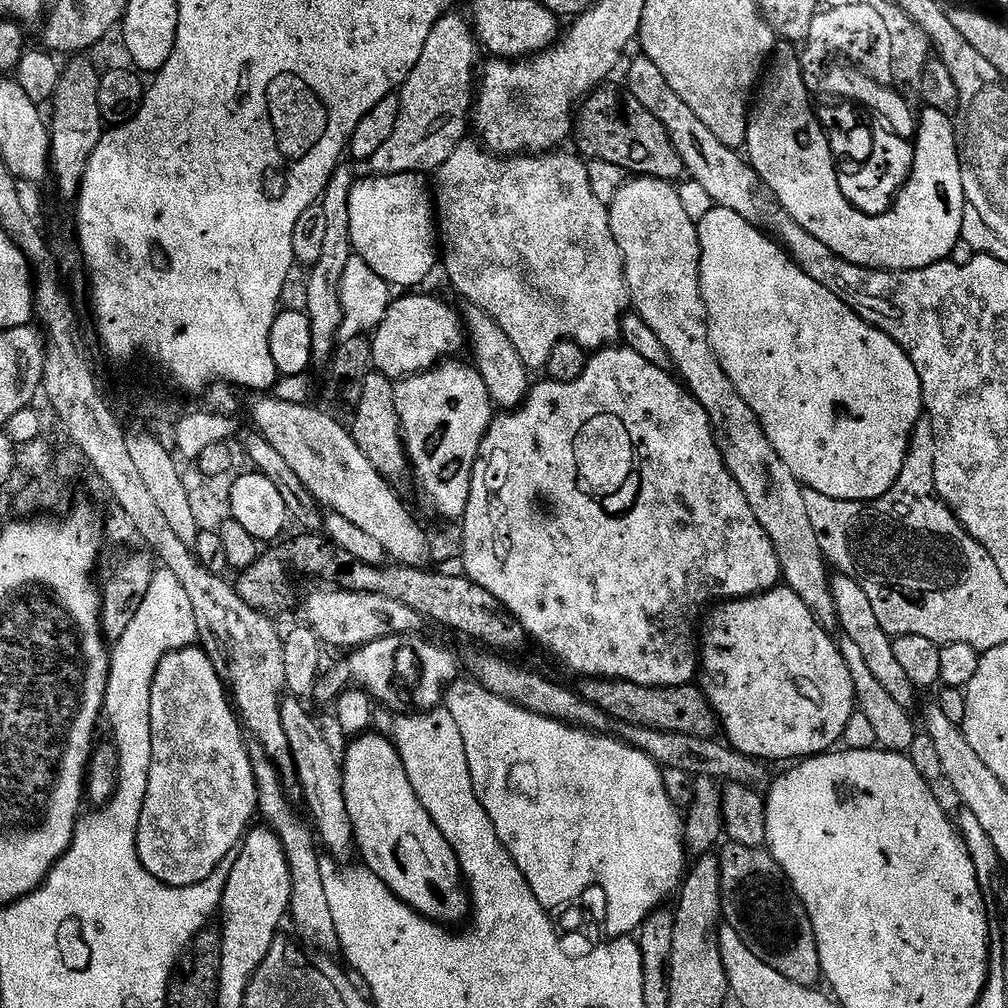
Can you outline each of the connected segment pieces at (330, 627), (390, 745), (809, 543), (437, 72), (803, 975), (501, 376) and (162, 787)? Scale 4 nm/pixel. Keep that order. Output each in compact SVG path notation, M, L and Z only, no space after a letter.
M316 586L320 588L316 588L312 593L309 594L308 597L304 600L304 616L303 619L306 621L308 627L314 630L314 634L320 639L321 645L327 646L328 644L332 648L344 648L343 650L355 650L360 648L363 644L369 644L370 642L374 642L378 638L382 638L383 636L397 636L402 632L420 632L422 626L422 618L418 613L410 608L410 606L402 606L402 602L394 602L394 598L386 598L382 594L366 594L365 592L351 592L350 590L346 590L345 588L338 588L335 586Z
M361 734L353 739L348 753L343 753L344 793L346 810L352 823L352 838L355 851L360 851L363 867L369 868L380 879L397 900L410 906L420 916L445 926L456 926L470 912L470 893L462 879L460 863L442 830L430 818L428 805L418 798L416 787L402 766L395 743L384 734Z
M653 176L625 179L608 204L608 221L612 237L616 240L621 258L624 259L624 277L631 307L642 318L642 322L646 322L646 326L650 326L650 330L658 334L662 346L666 346L666 354L675 375L683 381L687 391L696 397L708 416L718 421L726 466L738 486L742 486L742 494L746 494L746 502L750 502L754 518L758 518L762 530L766 530L770 542L774 542L783 583L790 590L794 590L794 594L798 594L798 598L802 598L806 606L810 606L814 618L823 628L835 629L837 623L830 566L818 546L818 534L814 534L810 513L806 511L805 487L794 478L794 474L790 474L790 466L786 466L786 462L778 458L778 450L770 446L770 438L766 438L764 427L758 422L754 410L750 410L750 406L742 402L742 394L738 394L738 390L734 390L734 382L726 378L726 370L722 370L712 349L708 333L708 311L704 309L700 289L700 239L696 233L698 224L686 214L677 189L669 181L656 180Z
M445 14L430 30L430 38L426 38L426 46L422 46L422 55L418 57L418 62L414 70L403 82L399 89L400 113L398 122L394 126L392 136L382 142L378 152L372 156L370 161L371 170L377 176L386 176L392 173L417 173L432 174L437 168L454 154L454 150L465 139L464 123L469 123L470 109L474 104L474 85L478 80L478 65L481 63L481 45L477 41L471 23L460 16Z
M728 842L719 849L718 855L720 906L727 927L738 930L742 942L746 942L766 966L774 966L782 978L790 978L790 982L798 982L803 988L816 988L822 973L814 926L806 906L786 883L784 871L771 852Z
M468 304L465 309L462 312L462 323L466 329L466 340L470 348L472 344L471 359L474 361L475 370L482 378L482 382L486 382L493 405L500 410L511 410L527 395L530 387L529 369L518 356L510 338L506 337L506 330L502 330L502 326L498 326L498 322L494 322L494 318L486 314L486 310L473 304Z
M199 646L182 648L177 652L168 652L162 658L158 670L154 674L154 682L150 690L150 776L146 782L145 801L142 802L142 814L138 818L138 834L136 835L136 849L142 866L158 882L169 884L175 888L194 886L210 874L226 859L229 859L239 849L241 840L244 839L250 825L253 823L252 815L258 812L258 797L256 794L256 779L252 769L252 757L249 745L244 745L246 732L230 703L226 685L220 675L214 670L210 658Z

